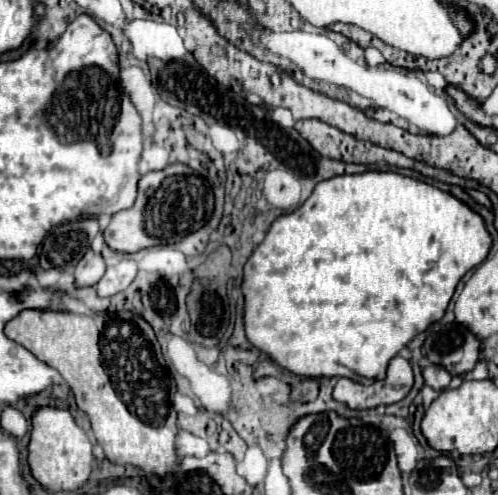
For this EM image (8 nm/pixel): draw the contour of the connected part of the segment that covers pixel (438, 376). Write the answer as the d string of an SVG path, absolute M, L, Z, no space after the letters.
M434 364L426 366L426 368L422 370L422 376L424 376L424 382L426 382L430 388L434 388L434 390L444 390L444 388L448 388L450 378L452 378L444 368L438 368L438 366L434 366Z

